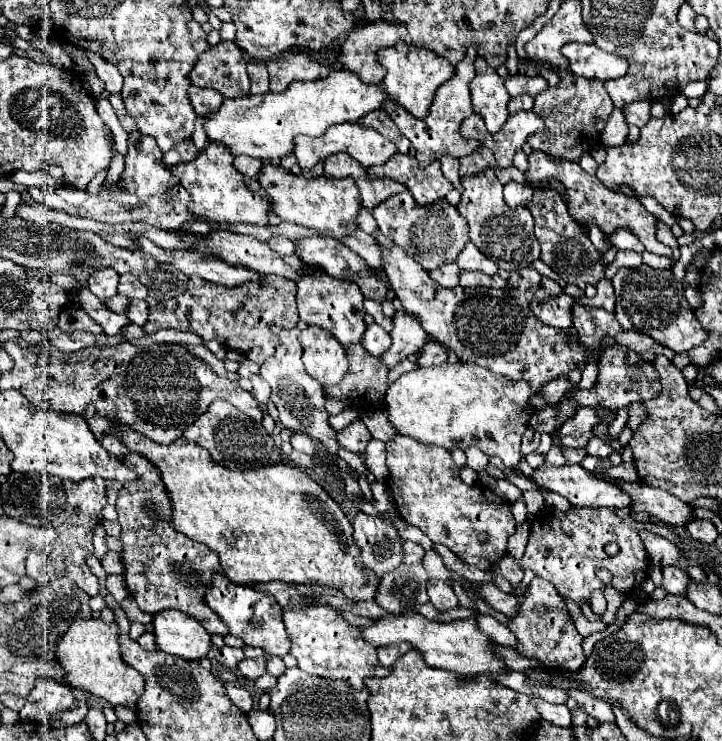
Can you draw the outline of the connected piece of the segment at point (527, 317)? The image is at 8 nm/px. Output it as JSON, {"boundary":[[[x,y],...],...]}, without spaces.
{"boundary":[[[375,231],[373,239],[381,247],[383,271],[403,307],[417,315],[423,329],[451,349],[459,361],[475,363],[497,375],[505,375],[511,381],[527,381],[535,393],[559,375],[567,375],[573,369],[585,369],[587,357],[585,349],[577,343],[575,329],[561,331],[543,325],[531,313],[531,301],[545,301],[547,297],[561,293],[561,287],[555,281],[541,277],[533,267],[511,273],[511,291],[491,287],[447,289],[437,285],[415,259],[411,259],[399,245],[393,245],[383,233]]]}

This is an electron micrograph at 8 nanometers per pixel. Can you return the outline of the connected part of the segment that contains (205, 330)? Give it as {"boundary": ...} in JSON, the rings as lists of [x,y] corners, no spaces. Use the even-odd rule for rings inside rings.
{"boundary":[[[193,276],[183,295],[151,307],[149,321],[143,329],[149,333],[171,327],[179,331],[191,331],[203,341],[215,339],[227,349],[239,351],[257,365],[263,365],[277,347],[277,337],[273,337],[269,325],[275,323],[281,327],[295,327],[299,321],[293,281],[285,281],[283,277],[265,277],[265,285],[243,285],[233,289],[221,289],[221,285],[206,285],[206,282],[213,284]]]}

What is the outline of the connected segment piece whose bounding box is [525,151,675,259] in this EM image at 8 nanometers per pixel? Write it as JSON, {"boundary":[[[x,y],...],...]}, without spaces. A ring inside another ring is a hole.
{"boundary":[[[533,151],[531,157],[529,157],[529,163],[531,163],[531,169],[525,173],[527,185],[531,185],[533,189],[541,189],[541,187],[549,187],[547,185],[549,179],[559,179],[567,189],[569,213],[585,231],[587,231],[587,223],[591,223],[591,221],[597,223],[605,233],[613,233],[621,227],[629,227],[641,239],[641,243],[645,245],[647,251],[675,259],[673,251],[669,247],[665,247],[663,243],[659,243],[657,237],[655,237],[657,219],[635,197],[627,197],[623,193],[607,189],[595,175],[585,173],[579,163],[571,163],[571,161],[565,161],[565,165],[563,163],[551,163],[543,151]]]}

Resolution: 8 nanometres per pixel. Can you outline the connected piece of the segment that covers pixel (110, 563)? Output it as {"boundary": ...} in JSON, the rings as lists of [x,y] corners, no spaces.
{"boundary":[[[109,551],[103,559],[103,569],[109,573],[109,575],[121,575],[123,573],[123,561],[121,561],[121,555],[119,553],[113,553]]]}

